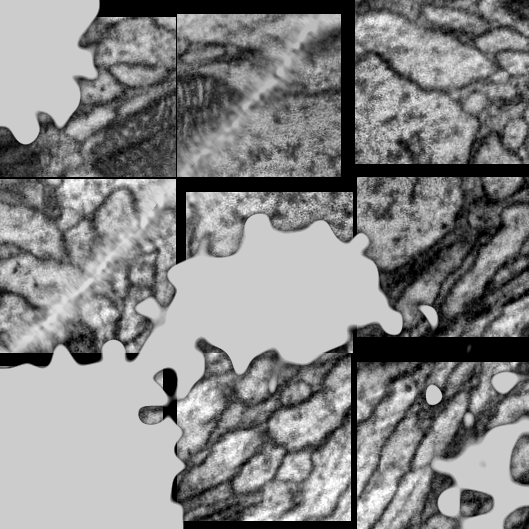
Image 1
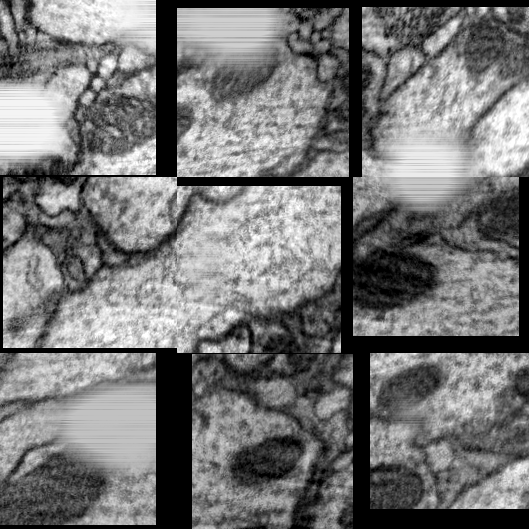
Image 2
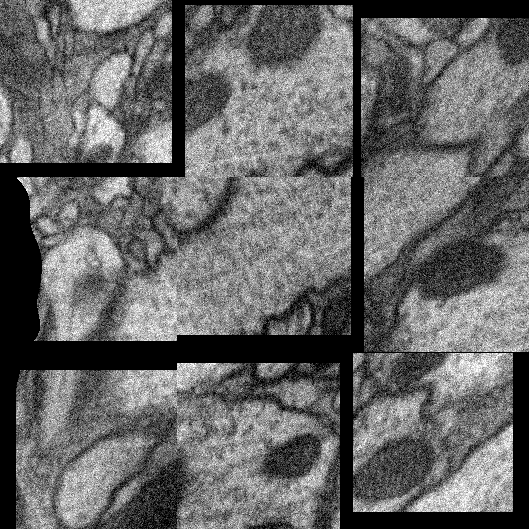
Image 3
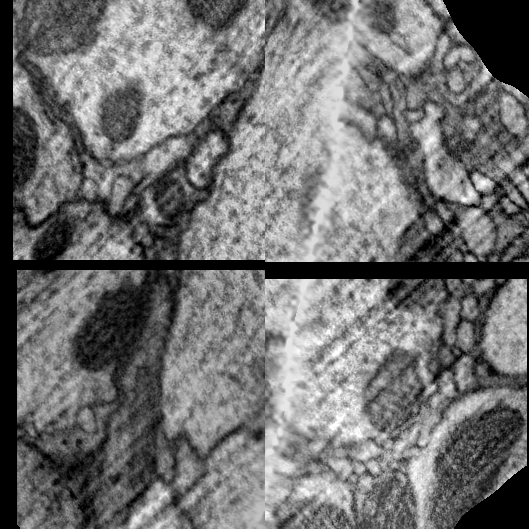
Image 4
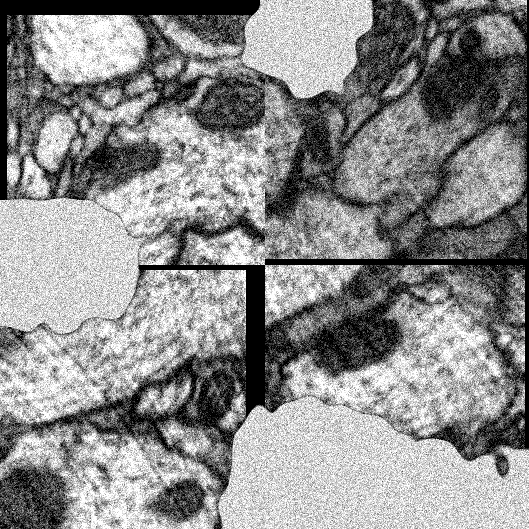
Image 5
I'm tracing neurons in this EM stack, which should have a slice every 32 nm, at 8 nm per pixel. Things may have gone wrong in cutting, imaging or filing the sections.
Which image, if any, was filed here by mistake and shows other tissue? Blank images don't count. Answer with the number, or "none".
1

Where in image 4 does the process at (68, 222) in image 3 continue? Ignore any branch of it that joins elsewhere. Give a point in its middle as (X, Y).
(454, 80)

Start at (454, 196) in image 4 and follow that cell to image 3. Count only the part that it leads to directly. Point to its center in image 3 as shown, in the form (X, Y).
(104, 144)

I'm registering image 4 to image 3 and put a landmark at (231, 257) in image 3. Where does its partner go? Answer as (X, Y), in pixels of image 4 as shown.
(276, 170)

